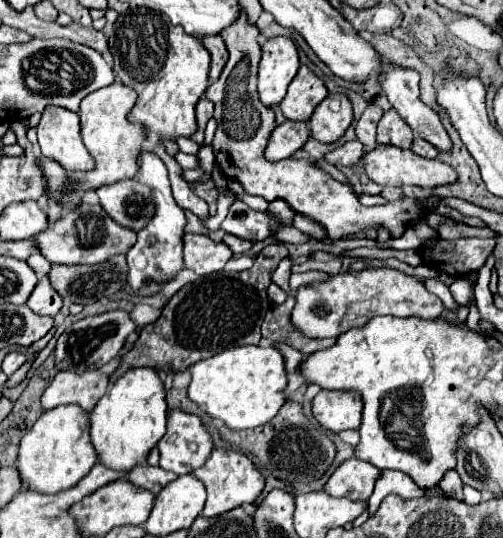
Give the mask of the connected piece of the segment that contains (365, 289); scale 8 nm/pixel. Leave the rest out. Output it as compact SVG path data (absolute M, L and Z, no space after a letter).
M367 268L363 272L339 272L329 282L299 288L297 304L291 314L293 326L309 338L337 338L349 328L361 328L377 314L417 316L437 320L443 312L443 302L425 290L419 278L401 274L393 268Z

